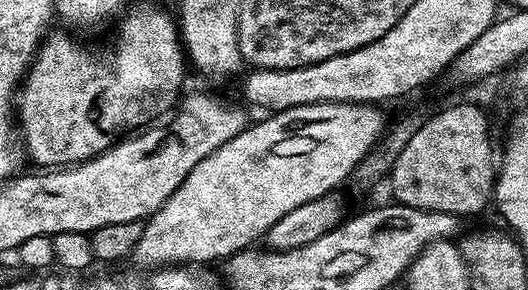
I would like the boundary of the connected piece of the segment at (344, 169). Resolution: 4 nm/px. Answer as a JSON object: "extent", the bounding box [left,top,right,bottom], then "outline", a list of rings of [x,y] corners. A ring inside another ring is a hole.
{"extent":[131,103,386,270],"outline":[[[310,103],[302,107],[283,109],[281,113],[272,113],[265,116],[268,118],[265,121],[258,122],[257,125],[256,122],[249,124],[247,129],[243,129],[238,135],[234,135],[234,139],[222,143],[222,147],[218,147],[218,151],[210,151],[210,155],[206,155],[206,159],[202,159],[202,163],[198,163],[198,167],[194,167],[194,171],[190,171],[190,175],[186,175],[186,179],[182,179],[182,187],[178,187],[178,191],[174,191],[174,195],[170,195],[170,199],[166,199],[166,203],[162,203],[162,207],[157,213],[153,213],[144,221],[142,239],[138,239],[138,247],[134,247],[131,260],[137,261],[135,264],[145,270],[159,269],[165,265],[179,265],[181,263],[216,263],[212,261],[220,263],[238,251],[255,246],[259,242],[256,241],[259,237],[260,240],[267,238],[270,227],[274,227],[274,223],[278,223],[278,219],[282,219],[282,215],[294,211],[294,207],[302,207],[302,203],[310,203],[322,195],[339,190],[341,188],[339,185],[343,181],[345,184],[351,178],[357,163],[384,136],[386,120],[384,121],[384,113],[380,109],[383,108],[376,103]]]}

